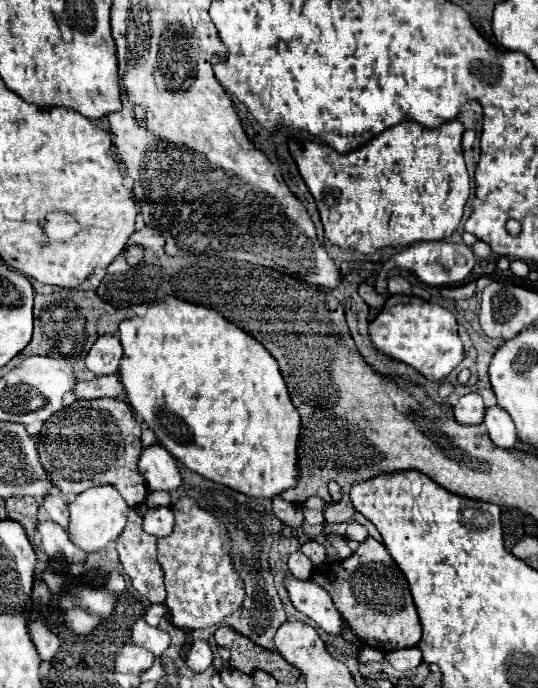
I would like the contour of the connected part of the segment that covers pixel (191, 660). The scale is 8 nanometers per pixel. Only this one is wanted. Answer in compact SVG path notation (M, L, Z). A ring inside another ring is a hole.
M196 640L186 656L186 666L192 672L204 672L212 664L212 650L206 640Z

